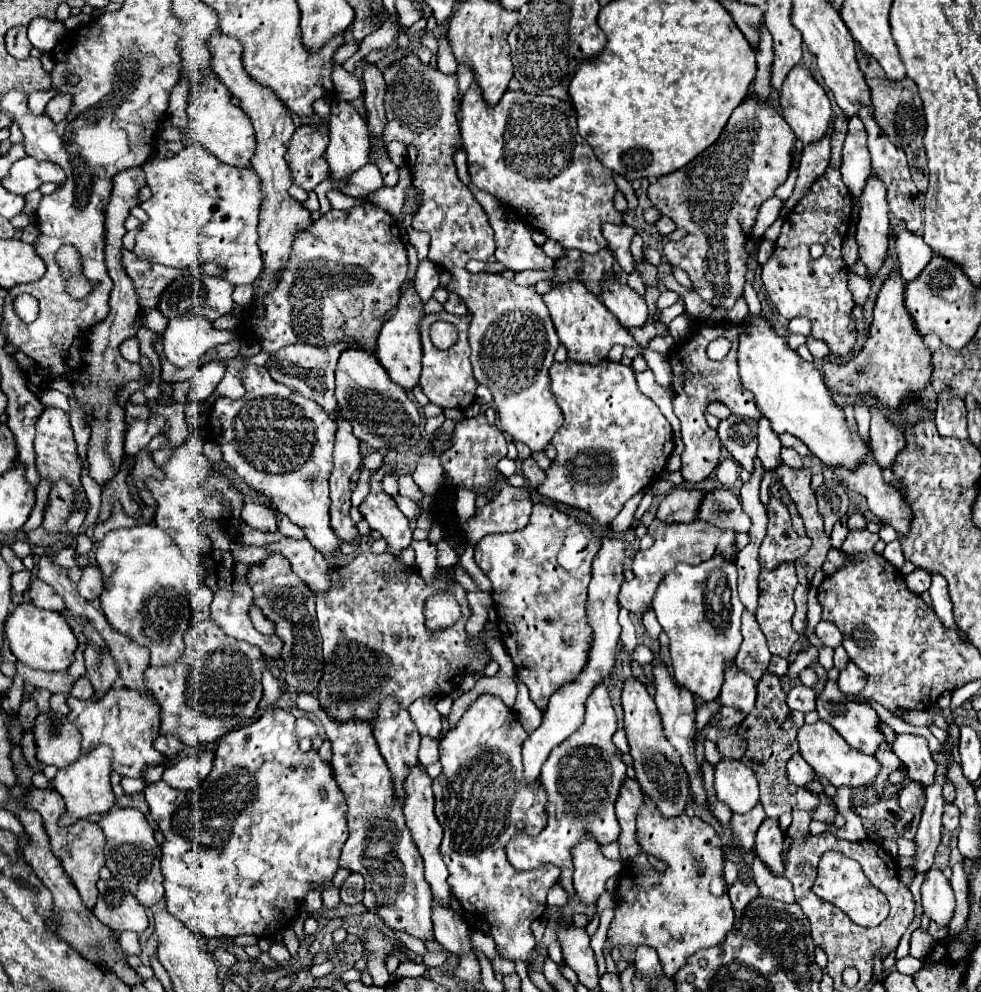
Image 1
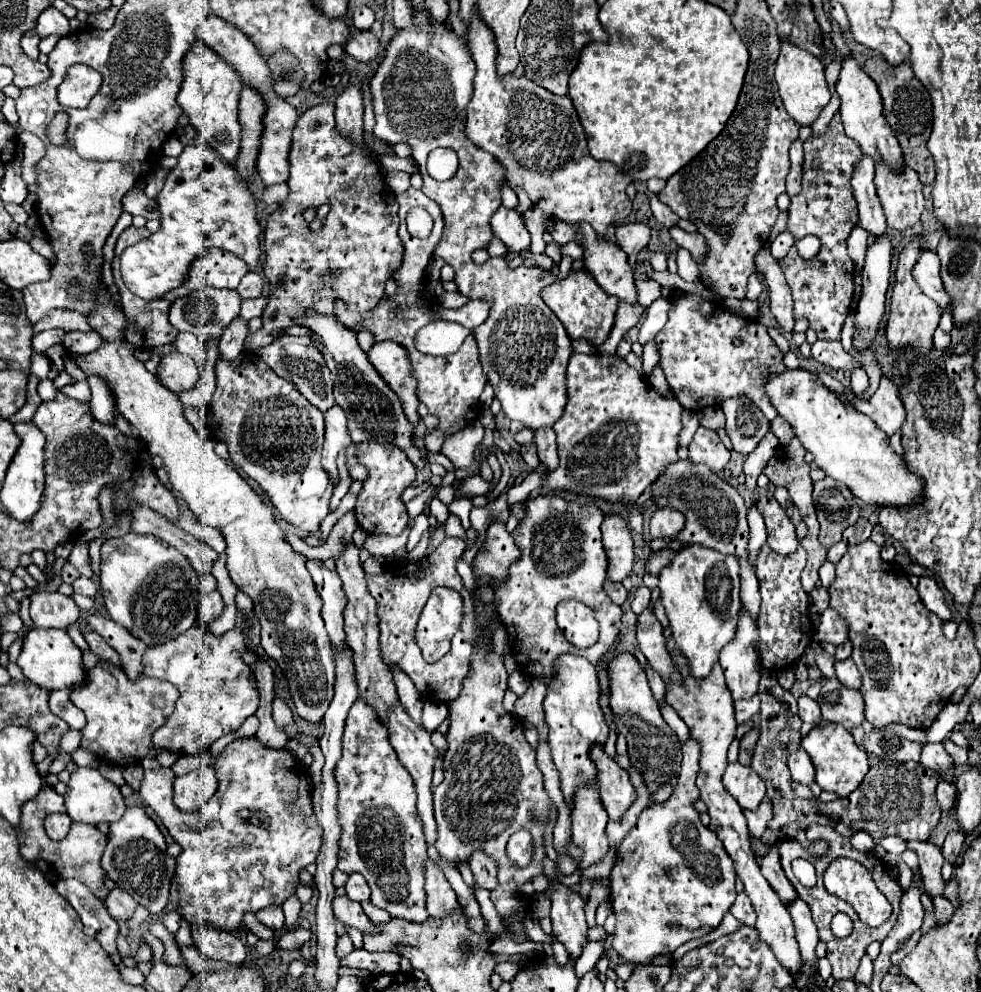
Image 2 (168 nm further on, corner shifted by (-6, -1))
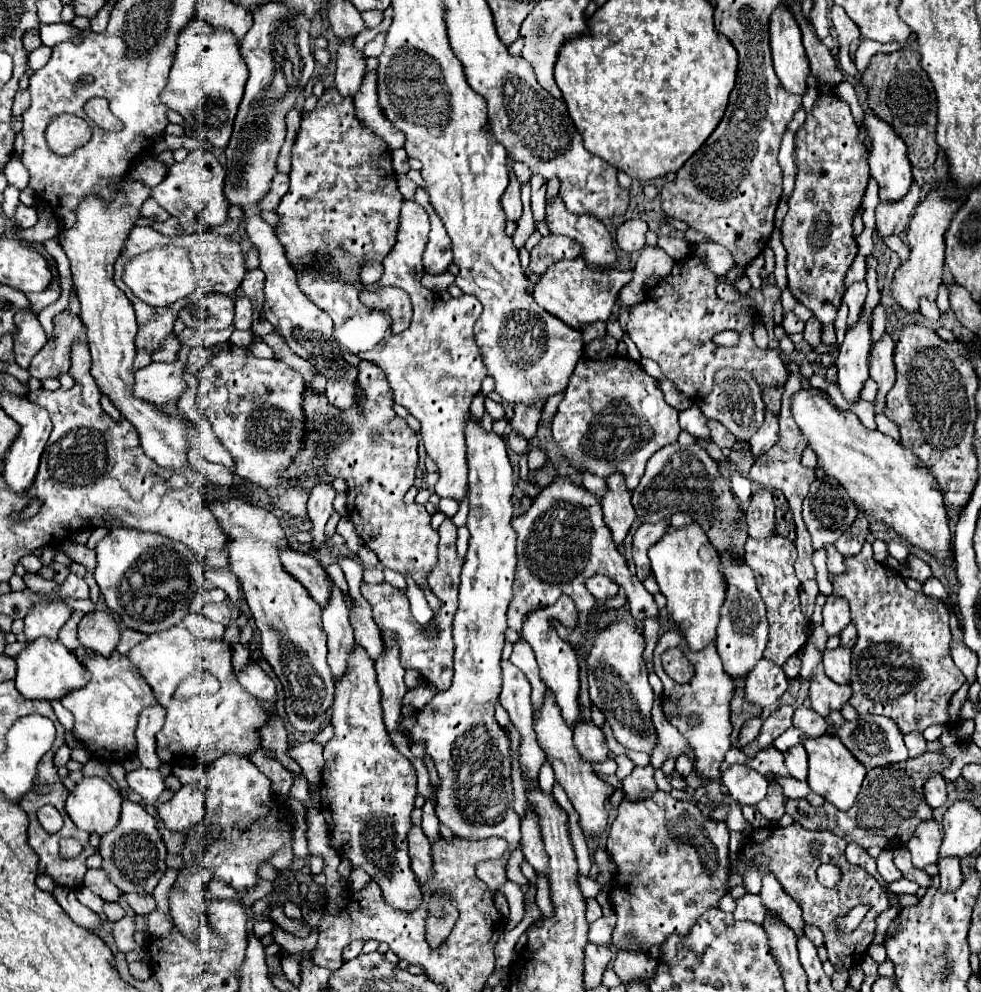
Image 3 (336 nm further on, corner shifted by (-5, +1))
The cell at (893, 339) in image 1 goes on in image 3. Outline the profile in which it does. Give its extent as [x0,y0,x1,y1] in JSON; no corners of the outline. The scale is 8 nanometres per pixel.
[890,191,962,315]

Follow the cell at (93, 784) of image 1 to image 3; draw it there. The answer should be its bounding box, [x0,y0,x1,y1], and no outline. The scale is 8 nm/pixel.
[66,777,122,833]

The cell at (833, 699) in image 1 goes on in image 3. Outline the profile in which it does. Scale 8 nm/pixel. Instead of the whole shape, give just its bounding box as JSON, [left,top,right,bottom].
[810,671,852,717]

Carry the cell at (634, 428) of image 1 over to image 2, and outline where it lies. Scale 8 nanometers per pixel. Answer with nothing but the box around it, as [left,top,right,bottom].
[509,353,683,505]

